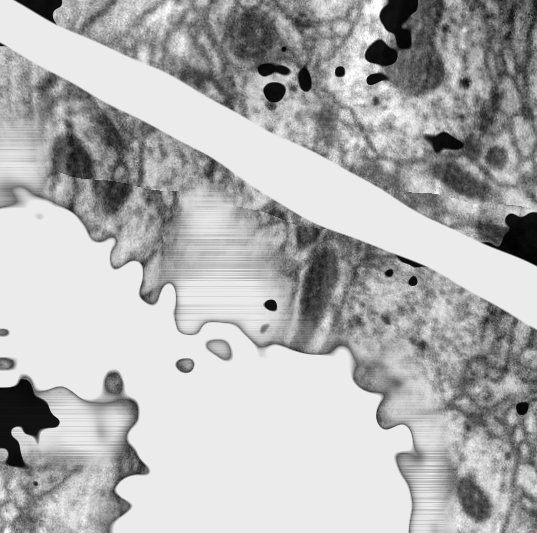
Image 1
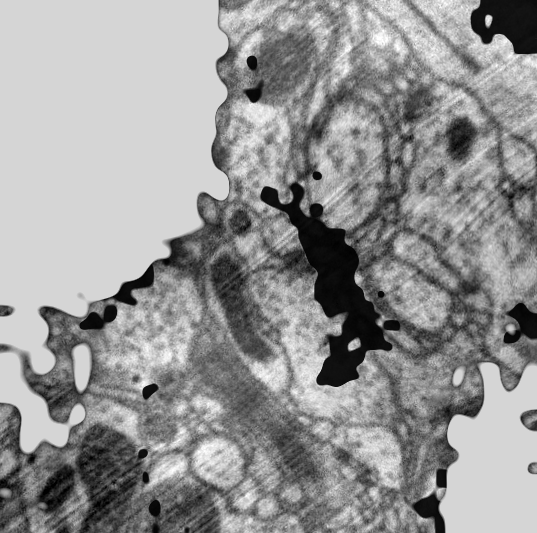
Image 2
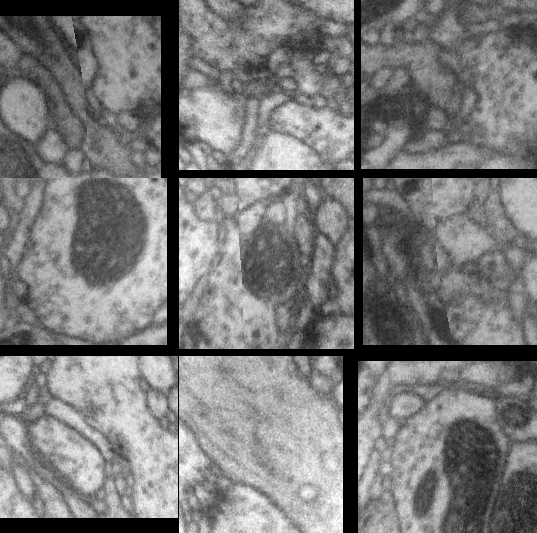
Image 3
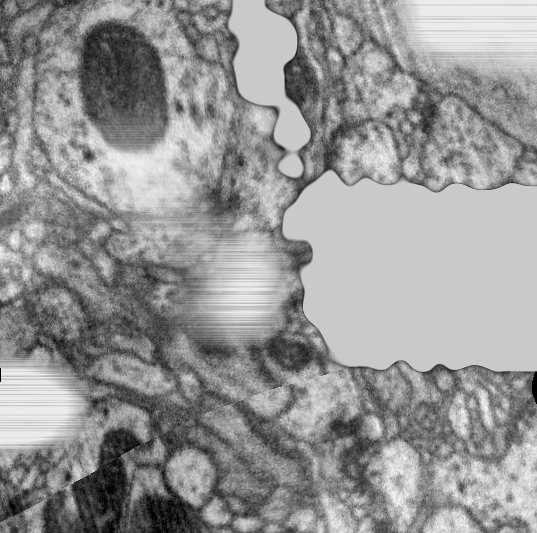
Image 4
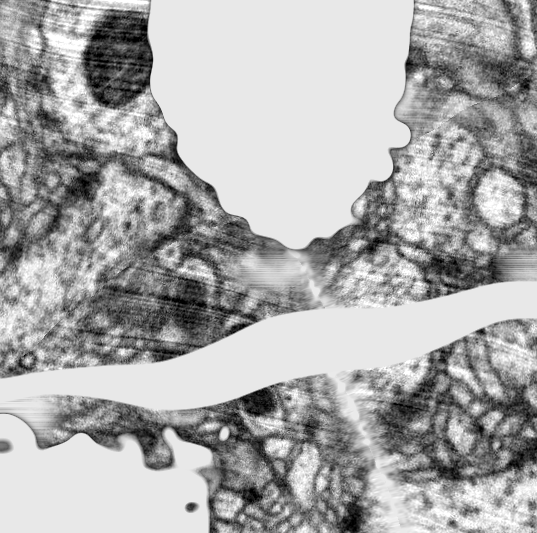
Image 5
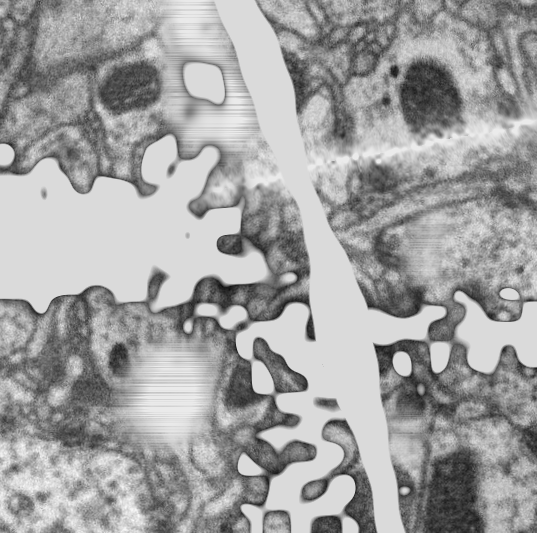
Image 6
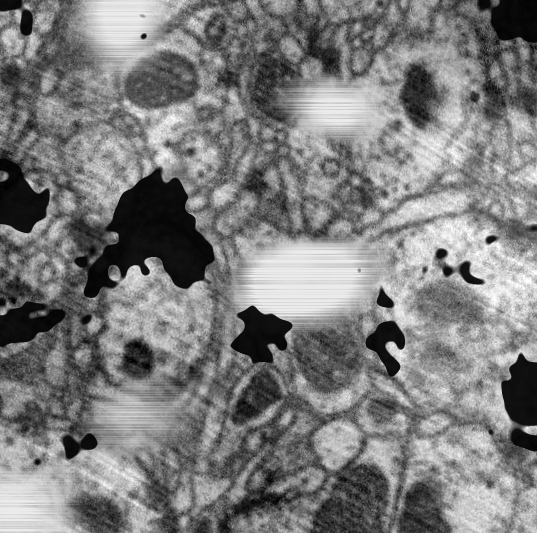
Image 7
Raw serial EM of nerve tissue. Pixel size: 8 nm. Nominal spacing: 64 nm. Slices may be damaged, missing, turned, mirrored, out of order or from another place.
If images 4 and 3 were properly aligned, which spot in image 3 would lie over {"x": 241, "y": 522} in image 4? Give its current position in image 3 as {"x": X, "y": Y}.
{"x": 68, "y": 154}

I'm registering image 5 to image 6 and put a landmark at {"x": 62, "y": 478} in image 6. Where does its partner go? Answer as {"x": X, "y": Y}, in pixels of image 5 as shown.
{"x": 453, "y": 514}

